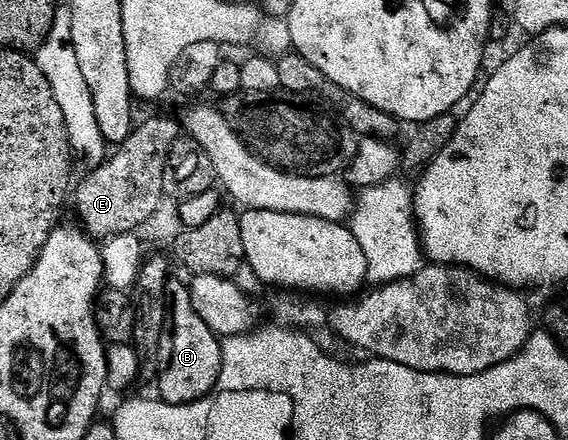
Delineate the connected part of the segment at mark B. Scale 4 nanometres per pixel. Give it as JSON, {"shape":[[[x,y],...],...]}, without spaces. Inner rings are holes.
{"shape":[[[171,281],[166,290],[166,324],[158,350],[158,391],[161,402],[179,407],[195,403],[214,390],[222,368],[222,339],[204,325],[196,305],[192,305],[190,288],[185,282]]]}

